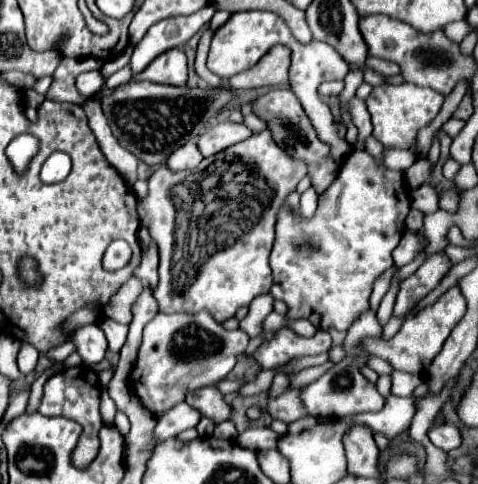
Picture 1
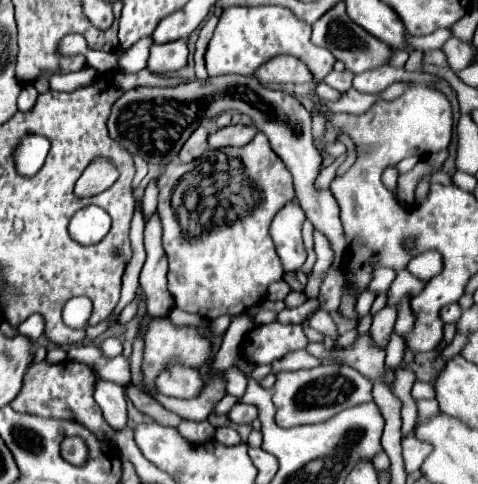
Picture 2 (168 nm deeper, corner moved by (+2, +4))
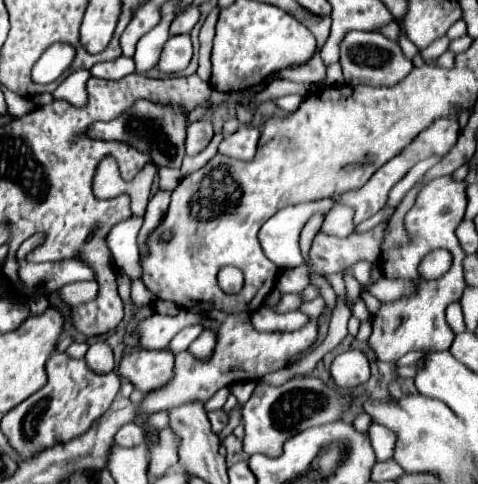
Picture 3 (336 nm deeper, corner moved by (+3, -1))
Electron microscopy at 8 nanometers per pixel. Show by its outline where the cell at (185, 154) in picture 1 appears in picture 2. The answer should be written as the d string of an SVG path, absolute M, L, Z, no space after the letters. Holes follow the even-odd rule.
M204 126L196 128L192 132L192 136L188 138L188 142L184 144L184 148L180 150L180 160L182 162L190 162L190 160L200 158L206 152L206 148L208 148L208 134L210 132Z

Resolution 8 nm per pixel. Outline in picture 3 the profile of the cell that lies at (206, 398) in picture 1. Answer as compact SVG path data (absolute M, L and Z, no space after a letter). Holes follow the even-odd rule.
M167 349L161 351L135 351L121 361L121 375L143 393L165 387L173 379L175 355Z

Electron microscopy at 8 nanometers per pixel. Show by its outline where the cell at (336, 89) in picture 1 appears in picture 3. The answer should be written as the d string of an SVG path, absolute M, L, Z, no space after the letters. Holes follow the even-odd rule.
M335 63L331 67L327 67L327 85L331 87L341 87L345 81L343 81L343 73L341 73L341 65Z

